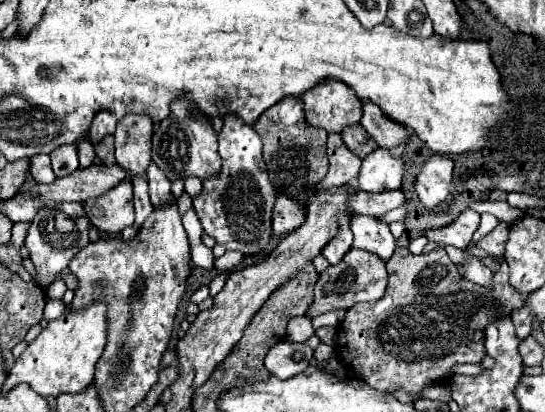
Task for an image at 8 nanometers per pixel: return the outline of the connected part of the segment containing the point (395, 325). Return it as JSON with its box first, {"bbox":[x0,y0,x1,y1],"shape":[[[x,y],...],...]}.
{"bbox":[335,247,525,395],"shape":[[[397,247],[393,257],[387,261],[389,285],[385,295],[379,301],[353,305],[345,319],[337,327],[337,343],[335,355],[343,361],[343,365],[361,377],[367,385],[379,391],[407,391],[409,395],[419,395],[425,387],[437,385],[451,377],[455,365],[463,363],[481,363],[487,357],[485,343],[471,341],[475,329],[487,329],[491,317],[495,313],[503,313],[503,317],[511,315],[513,309],[525,305],[521,293],[509,285],[509,267],[503,261],[499,269],[493,273],[493,287],[483,289],[467,279],[463,279],[457,271],[457,265],[449,259],[443,247],[435,247],[427,255],[413,255],[409,249]]]}

